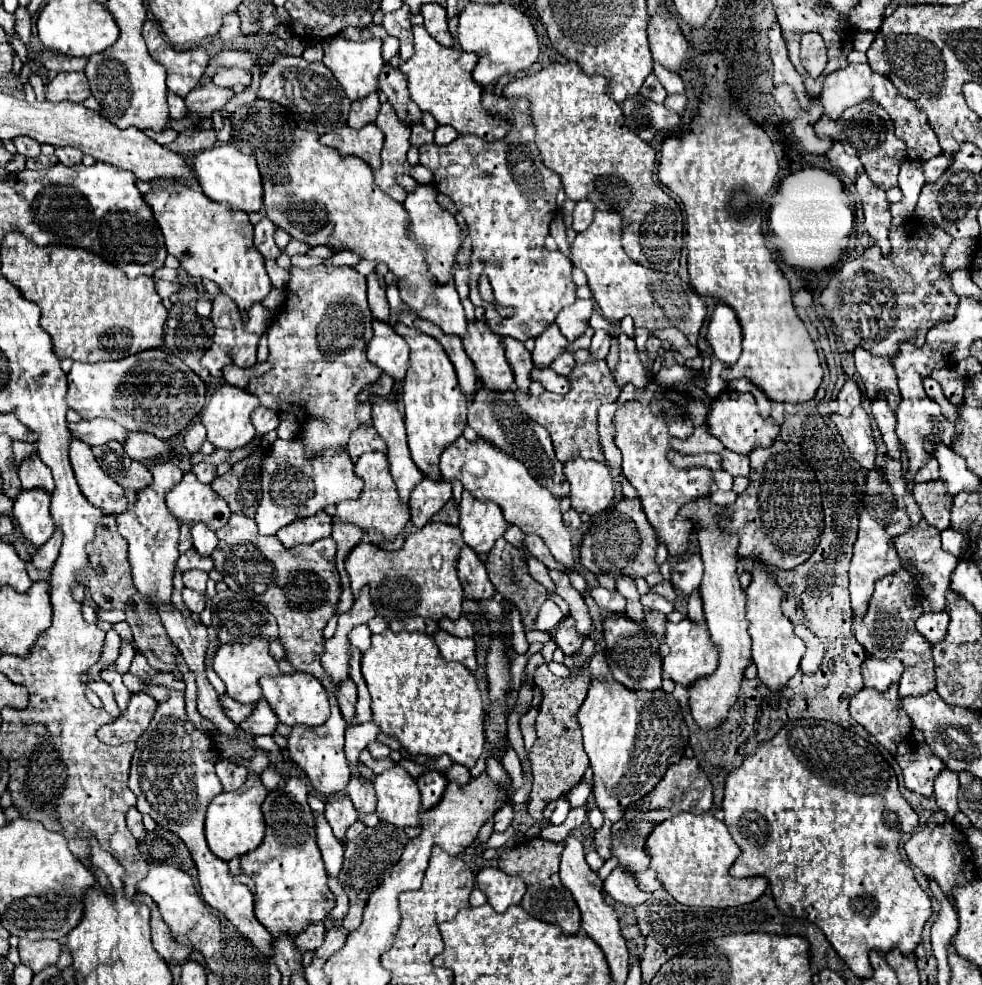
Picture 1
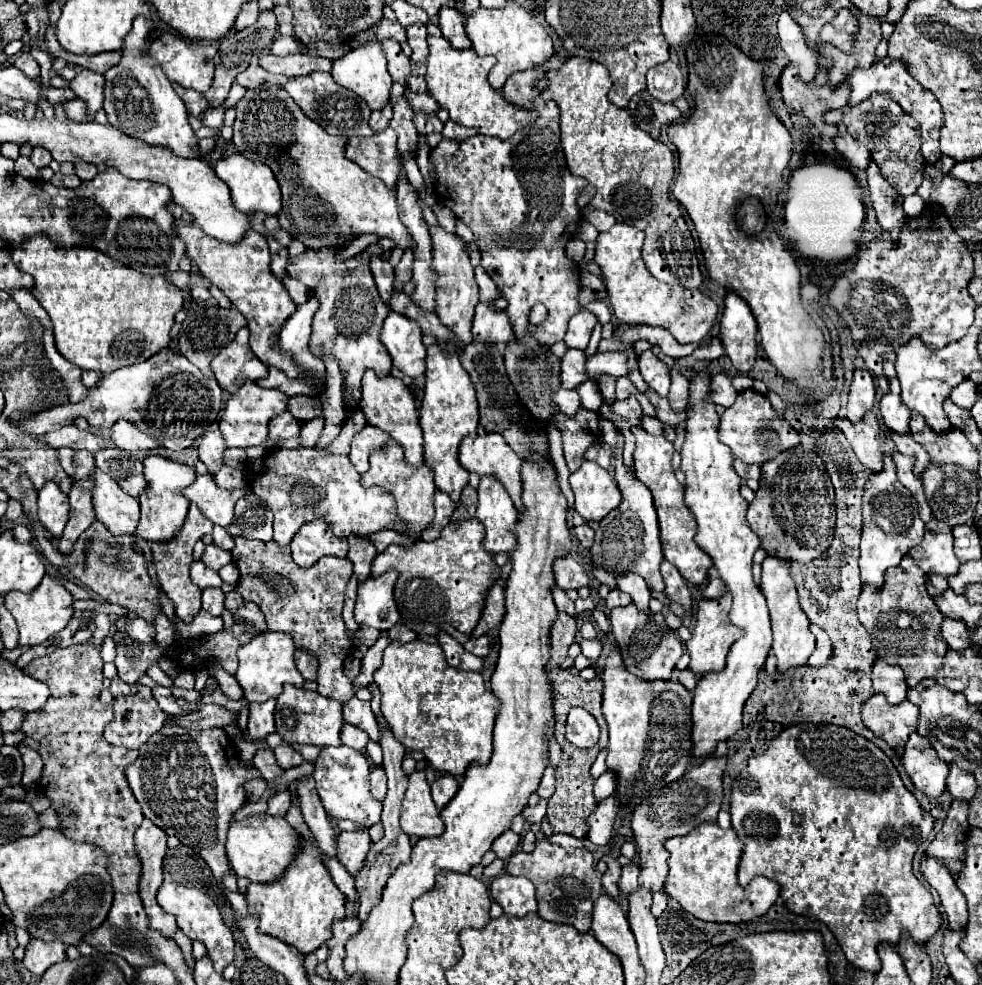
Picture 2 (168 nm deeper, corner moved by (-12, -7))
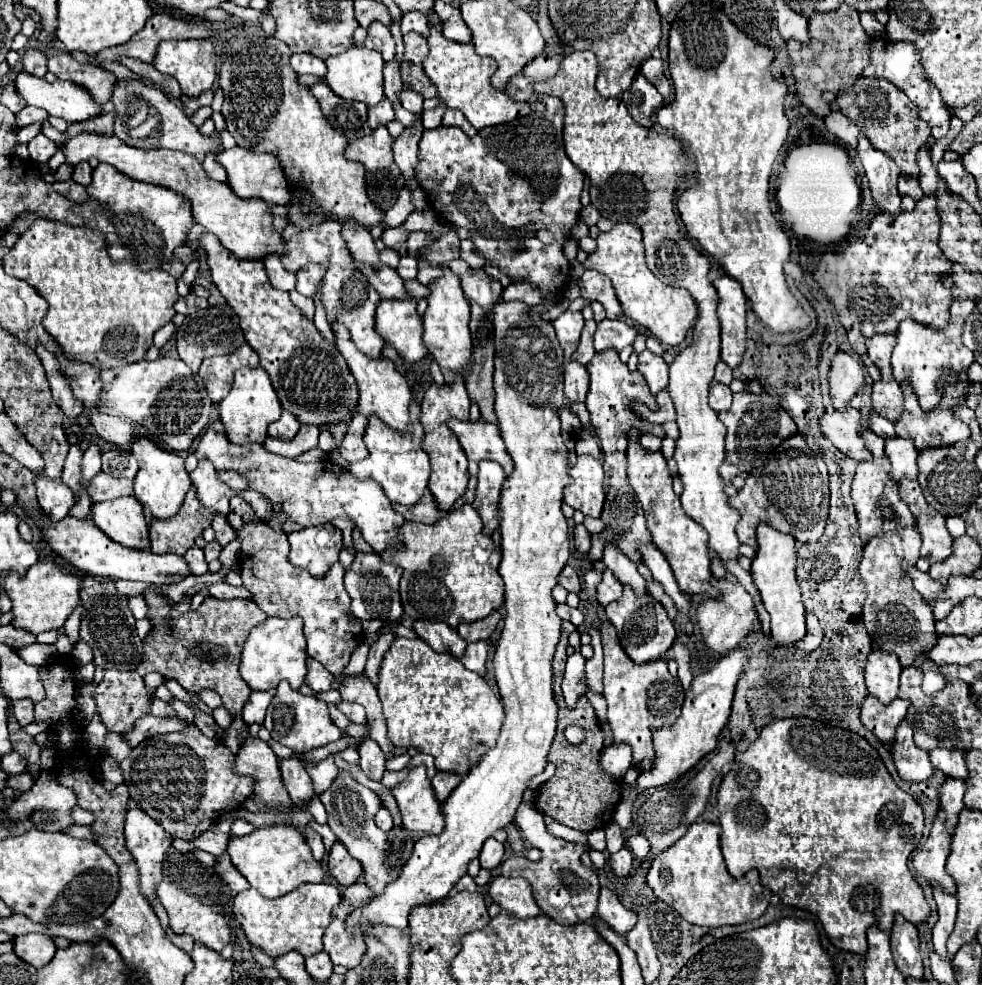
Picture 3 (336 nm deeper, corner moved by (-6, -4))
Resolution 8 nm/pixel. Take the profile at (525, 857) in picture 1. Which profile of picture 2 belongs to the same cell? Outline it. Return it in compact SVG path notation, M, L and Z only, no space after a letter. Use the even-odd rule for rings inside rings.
M539 839L533 853L519 851L511 855L505 871L511 875L523 875L533 881L533 885L537 887L537 913L541 919L573 925L579 933L587 933L591 929L591 909L595 895L599 895L601 883L593 867L593 855L587 847L567 851L559 845L551 845L549 841Z

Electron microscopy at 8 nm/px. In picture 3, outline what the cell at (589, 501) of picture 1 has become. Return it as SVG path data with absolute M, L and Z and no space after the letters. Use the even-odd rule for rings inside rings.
M579 456L569 474L573 478L573 484L565 488L565 504L581 510L585 516L599 518L605 502L601 460L593 456Z

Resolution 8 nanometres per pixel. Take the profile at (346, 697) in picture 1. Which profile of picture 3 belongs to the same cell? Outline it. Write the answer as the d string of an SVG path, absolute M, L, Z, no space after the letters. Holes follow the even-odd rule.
M341 700L341 702L337 704L337 708L339 708L351 722L355 722L355 724L365 724L365 722L367 722L367 718L365 718L365 708L361 708L361 704L353 704L353 702Z

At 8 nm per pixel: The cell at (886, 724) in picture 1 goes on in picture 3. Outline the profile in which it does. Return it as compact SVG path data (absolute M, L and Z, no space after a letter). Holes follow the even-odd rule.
M867 696L861 708L861 722L867 730L871 730L883 744L893 742L897 724L905 718L909 708L909 700L893 700L891 704L881 704L875 696Z

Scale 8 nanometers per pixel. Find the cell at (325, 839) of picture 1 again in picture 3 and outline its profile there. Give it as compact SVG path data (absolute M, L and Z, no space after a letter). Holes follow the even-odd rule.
M283 758L279 760L279 770L293 804L303 806L313 796L313 784L303 764L297 758Z

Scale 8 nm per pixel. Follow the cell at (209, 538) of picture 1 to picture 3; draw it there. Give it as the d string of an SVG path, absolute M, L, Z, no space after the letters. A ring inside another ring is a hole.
M217 514L215 520L213 520L213 530L215 530L215 536L217 536L217 542L221 546L227 546L229 542L233 542L237 538L237 532L229 526L227 522L227 516L221 516Z

